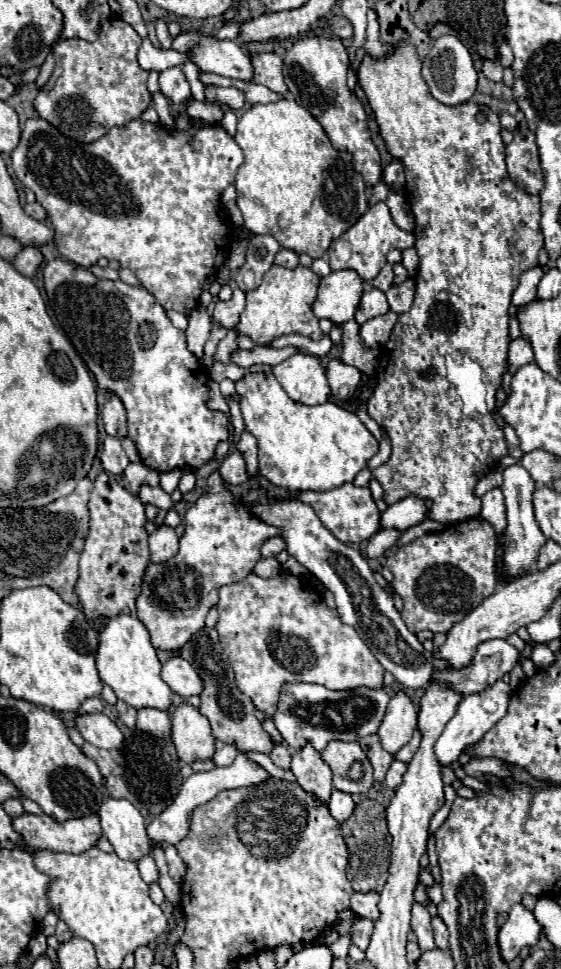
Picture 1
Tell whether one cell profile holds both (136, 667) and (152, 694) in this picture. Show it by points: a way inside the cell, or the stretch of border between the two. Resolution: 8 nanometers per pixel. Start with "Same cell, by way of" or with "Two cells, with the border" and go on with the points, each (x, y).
Same cell, by way of (155, 693)

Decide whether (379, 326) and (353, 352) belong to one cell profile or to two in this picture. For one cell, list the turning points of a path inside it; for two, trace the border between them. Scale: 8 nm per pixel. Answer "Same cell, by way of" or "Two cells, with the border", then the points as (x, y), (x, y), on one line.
Two cells, with the border (361, 326), (360, 335), (363, 337), (364, 343), (367, 346), (371, 346), (371, 348), (379, 348), (382, 350)

